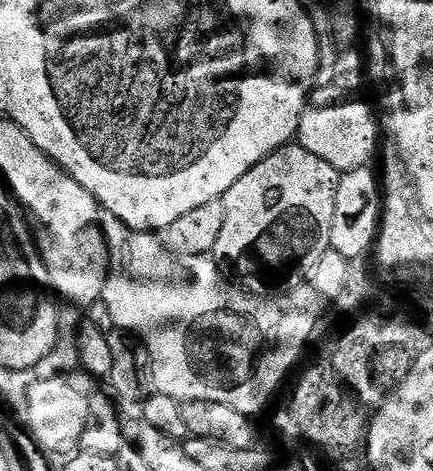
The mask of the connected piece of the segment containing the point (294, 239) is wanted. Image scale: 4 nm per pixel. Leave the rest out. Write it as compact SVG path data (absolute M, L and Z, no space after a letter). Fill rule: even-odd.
M298 145L278 147L269 157L265 157L257 165L253 165L253 169L249 169L245 173L245 177L241 177L241 181L237 181L237 185L233 185L233 189L229 189L222 197L225 205L225 222L221 224L221 237L217 237L213 258L224 276L228 280L234 281L243 290L250 291L253 295L270 297L299 286L304 276L314 269L317 261L321 261L321 257L331 246L329 229L333 229L333 205L337 201L337 185L339 184L340 174L337 169L333 169L333 165L329 165L329 161L321 161L321 157L316 157L313 153L309 153L309 149Z

